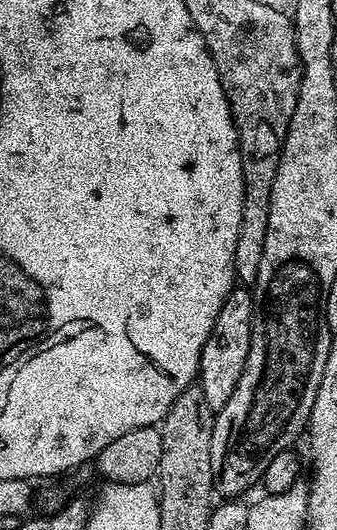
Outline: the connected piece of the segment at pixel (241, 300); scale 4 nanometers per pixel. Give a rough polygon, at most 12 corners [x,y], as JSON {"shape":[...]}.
{"shape":[[235,287],[204,343],[197,384],[217,411],[248,363],[254,298]]}

